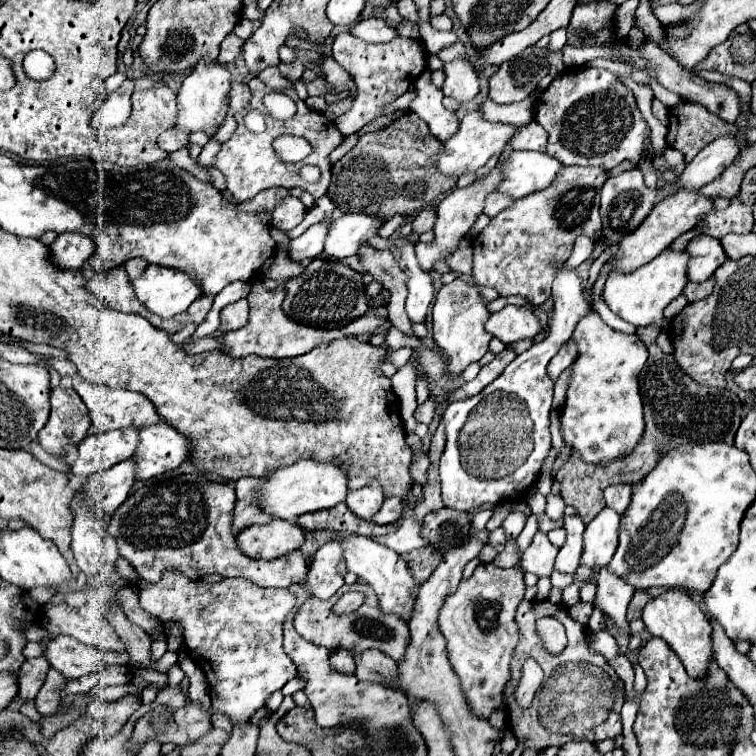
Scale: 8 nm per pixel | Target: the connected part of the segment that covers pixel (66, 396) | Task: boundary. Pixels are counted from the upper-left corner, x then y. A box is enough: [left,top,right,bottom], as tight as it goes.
[38,387,90,465]

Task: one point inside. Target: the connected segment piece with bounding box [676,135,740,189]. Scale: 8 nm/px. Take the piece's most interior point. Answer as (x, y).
(714, 158)

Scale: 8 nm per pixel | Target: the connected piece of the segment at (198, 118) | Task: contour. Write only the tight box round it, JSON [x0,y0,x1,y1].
[176,57,230,133]

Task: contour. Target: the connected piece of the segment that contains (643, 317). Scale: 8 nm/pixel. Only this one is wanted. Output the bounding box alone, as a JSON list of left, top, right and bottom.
[602,249,690,327]

